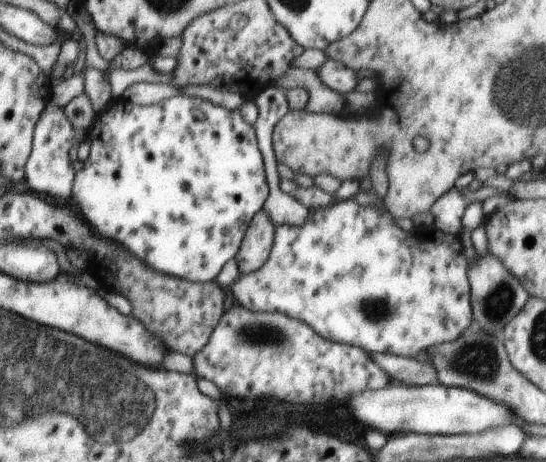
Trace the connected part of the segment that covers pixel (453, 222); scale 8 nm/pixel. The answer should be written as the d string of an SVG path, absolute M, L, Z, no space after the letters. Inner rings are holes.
M457 188L447 191L431 209L435 218L432 228L438 233L459 235L466 207L467 203Z

